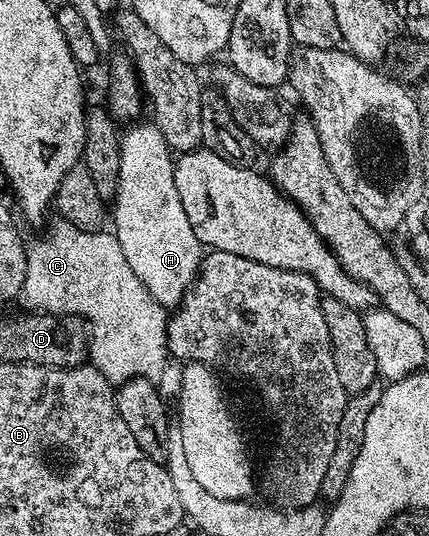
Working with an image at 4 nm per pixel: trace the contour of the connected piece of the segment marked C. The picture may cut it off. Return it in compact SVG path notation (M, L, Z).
M61 218L52 220L47 231L26 248L27 272L17 296L18 306L21 305L22 310L28 312L84 319L89 334L88 360L111 385L116 387L139 377L156 380L169 361L166 347L168 310L150 296L139 277L128 266L115 233L103 229L87 232Z

